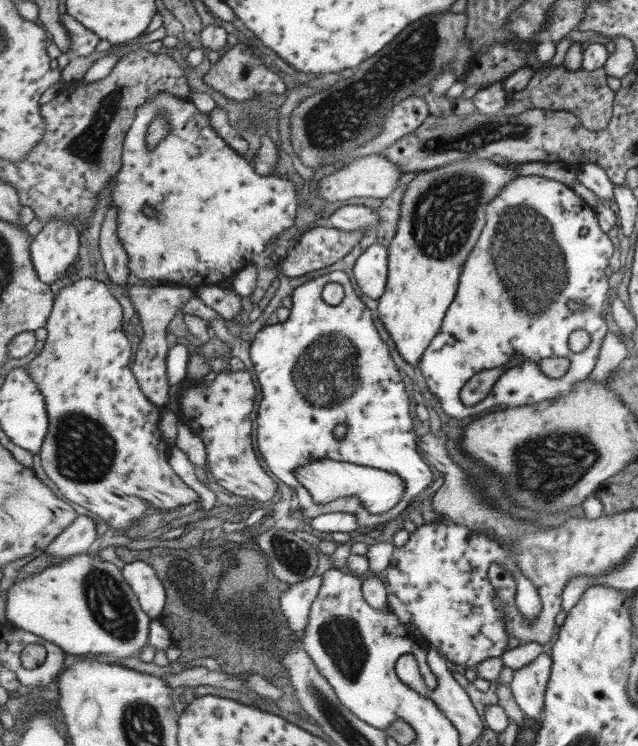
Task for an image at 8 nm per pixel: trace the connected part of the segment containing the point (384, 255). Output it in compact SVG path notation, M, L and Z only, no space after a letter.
M383 243L368 247L356 260L353 272L361 292L379 300L388 283L389 247Z

